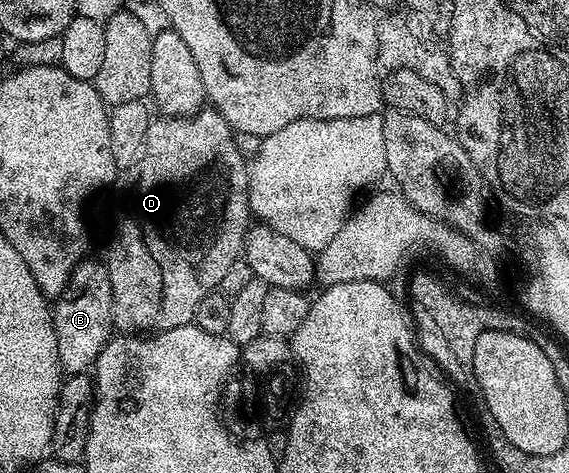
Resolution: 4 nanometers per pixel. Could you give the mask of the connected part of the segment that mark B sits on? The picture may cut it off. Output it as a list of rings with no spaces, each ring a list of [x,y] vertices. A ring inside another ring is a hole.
[[[85,259],[75,268],[67,288],[59,294],[53,305],[59,368],[67,375],[90,370],[99,357],[99,352],[113,336],[113,291],[109,283],[109,271],[102,260],[91,260]]]

